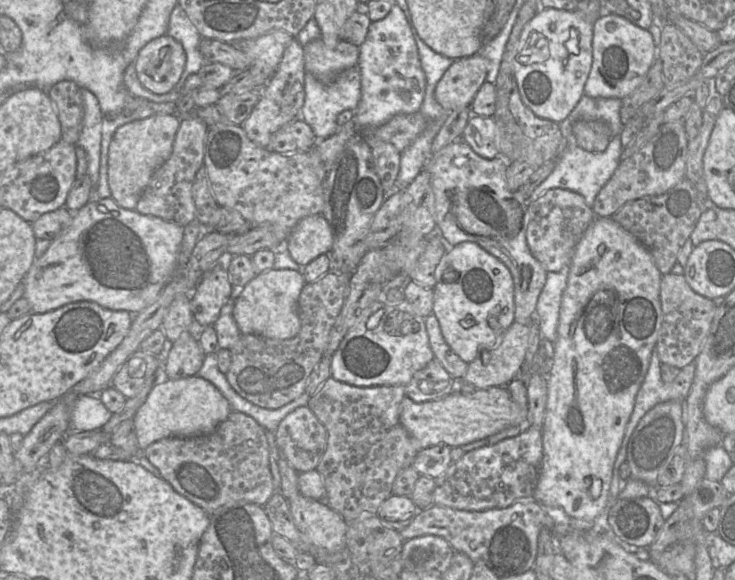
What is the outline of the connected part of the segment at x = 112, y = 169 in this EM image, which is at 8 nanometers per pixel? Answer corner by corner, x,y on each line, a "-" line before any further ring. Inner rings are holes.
154,114
146,119
127,123
116,130
109,145
108,186
110,197
118,206
136,211
139,198
153,173
172,153
180,123
178,115

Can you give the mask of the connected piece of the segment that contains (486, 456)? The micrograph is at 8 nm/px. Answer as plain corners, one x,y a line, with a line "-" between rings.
524,426
523,431
518,436
464,453
459,461
452,463
444,474
434,479
433,505
463,511
485,511
489,509
507,508
516,501
533,498
540,474
542,458
542,429

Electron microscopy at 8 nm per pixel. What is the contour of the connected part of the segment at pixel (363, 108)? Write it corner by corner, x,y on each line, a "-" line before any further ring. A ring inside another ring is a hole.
397,4
391,8
384,19
371,22
366,39
359,48
358,68
361,76
361,98
353,117
355,125
364,130
383,125
395,115
420,111
426,90
425,73
421,67
417,44
405,14

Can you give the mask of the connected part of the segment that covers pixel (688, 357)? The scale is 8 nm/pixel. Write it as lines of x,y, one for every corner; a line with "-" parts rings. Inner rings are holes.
662,275
660,281
660,303
663,314
655,350
661,364
682,369
693,363
709,332
717,306
711,299
695,293
683,275

